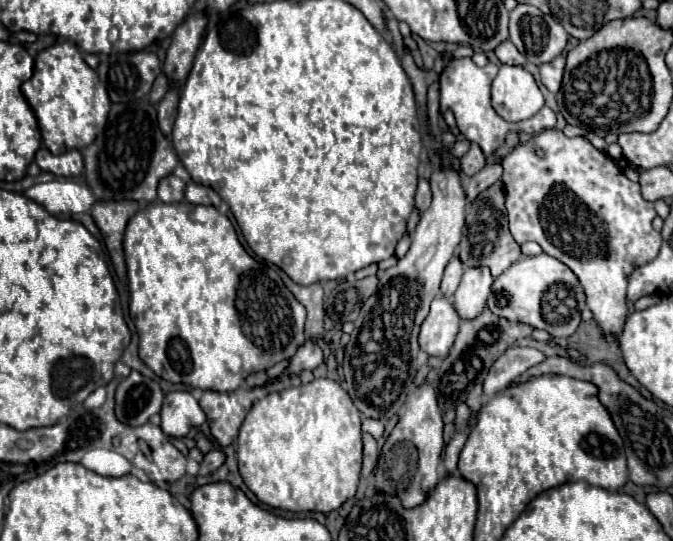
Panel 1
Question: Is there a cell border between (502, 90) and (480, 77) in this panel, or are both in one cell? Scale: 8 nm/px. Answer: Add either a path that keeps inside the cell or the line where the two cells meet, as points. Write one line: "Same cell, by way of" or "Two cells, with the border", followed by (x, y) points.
Two cells, with the border (499, 63), (497, 77), (492, 83), (491, 96), (493, 108), (501, 118), (509, 122), (528, 120), (545, 105)

